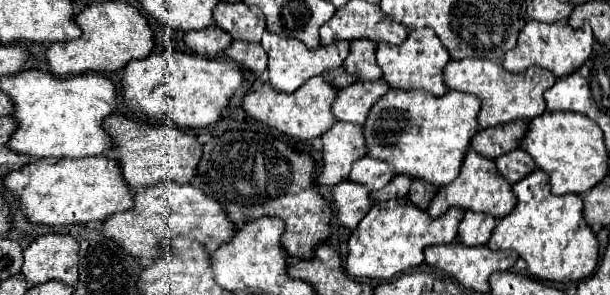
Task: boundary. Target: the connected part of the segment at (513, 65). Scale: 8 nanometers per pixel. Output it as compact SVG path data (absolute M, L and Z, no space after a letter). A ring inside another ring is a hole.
M527 21L527 25L523 27L517 39L515 49L507 51L503 59L503 67L511 73L521 73L527 67L537 65L553 71L557 77L565 77L577 71L589 59L591 51L593 51L593 31L587 23L581 29L573 29L567 21L557 21L551 25L539 21Z

